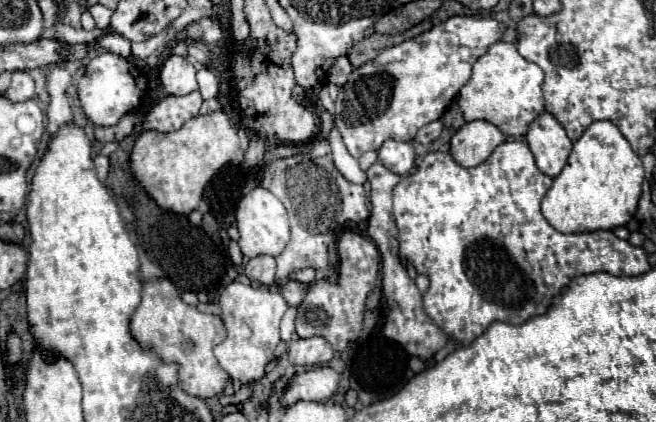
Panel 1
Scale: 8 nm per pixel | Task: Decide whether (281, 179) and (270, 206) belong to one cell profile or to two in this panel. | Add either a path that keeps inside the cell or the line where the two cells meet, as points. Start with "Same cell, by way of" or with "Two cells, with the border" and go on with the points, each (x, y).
Two cells, with the border (261, 184), (264, 189), (273, 193), (284, 204), (289, 217), (291, 239), (284, 251), (276, 258)

